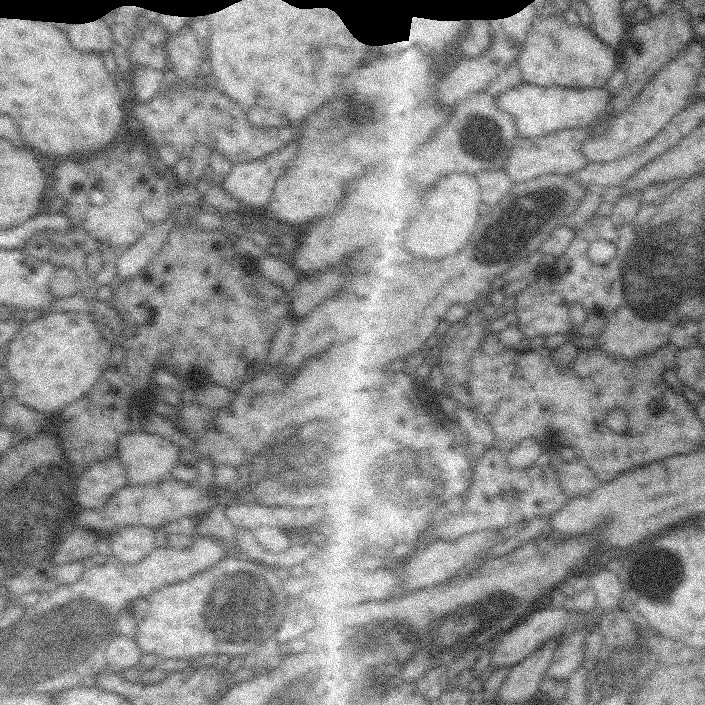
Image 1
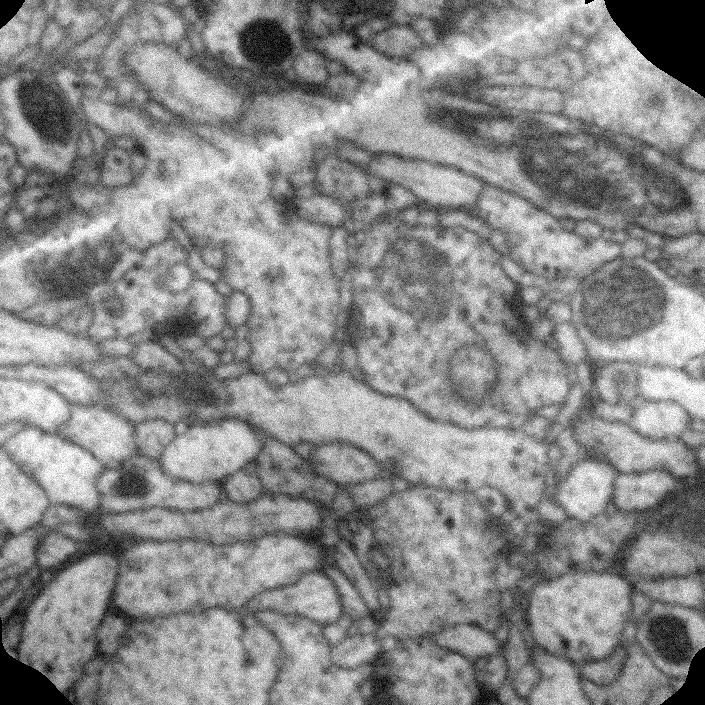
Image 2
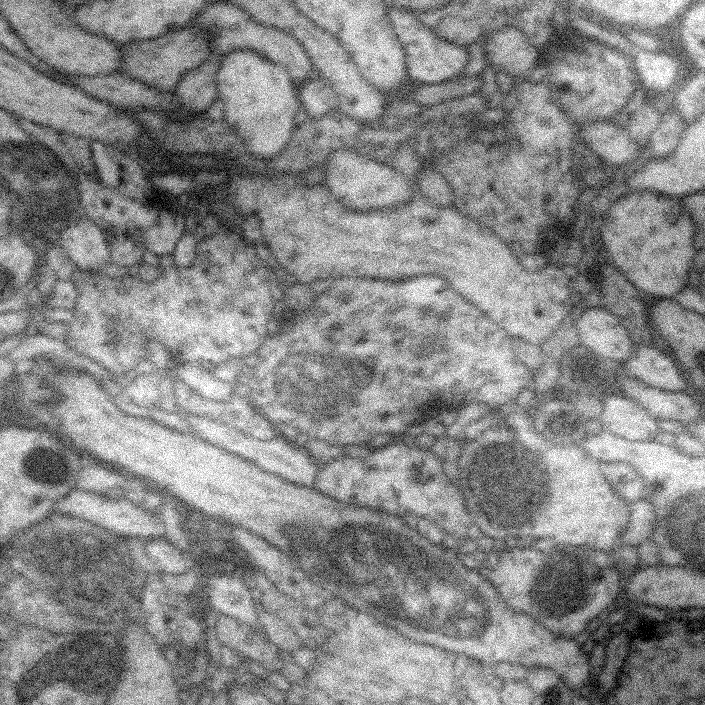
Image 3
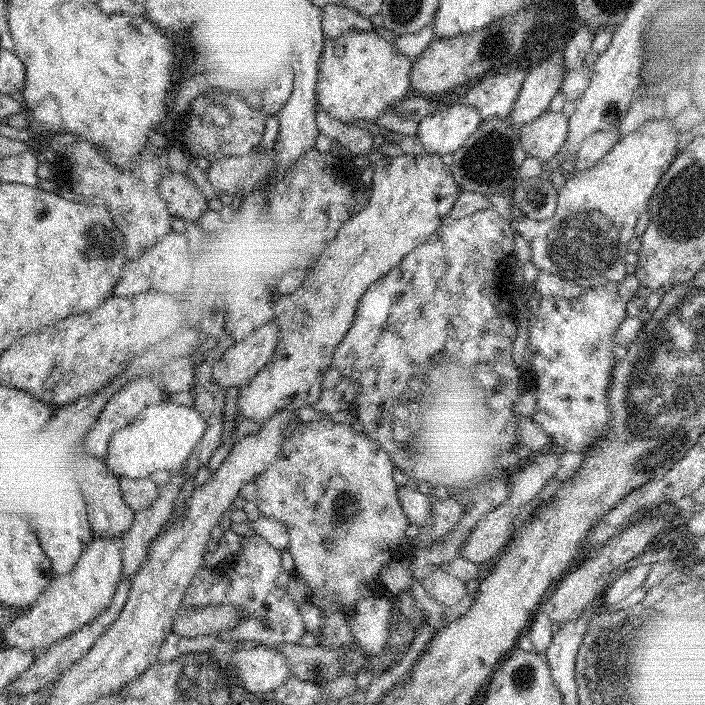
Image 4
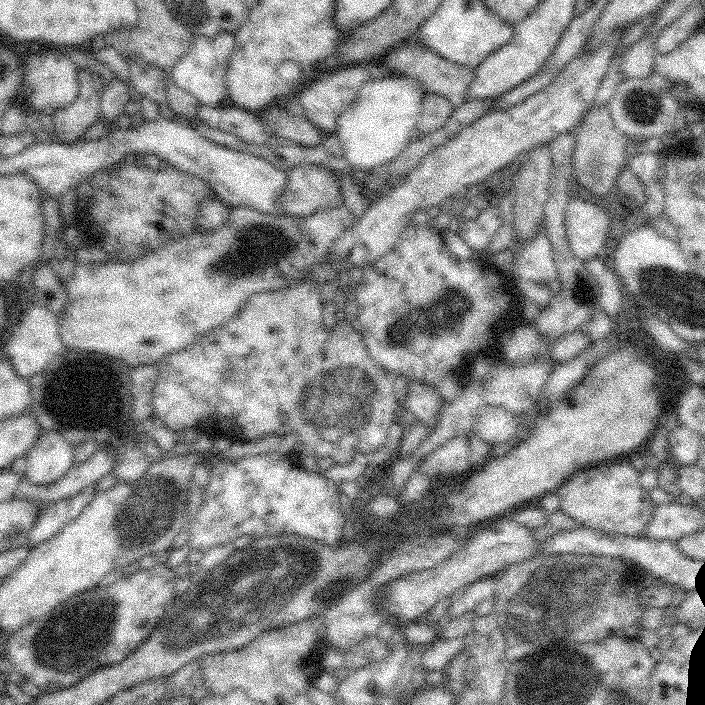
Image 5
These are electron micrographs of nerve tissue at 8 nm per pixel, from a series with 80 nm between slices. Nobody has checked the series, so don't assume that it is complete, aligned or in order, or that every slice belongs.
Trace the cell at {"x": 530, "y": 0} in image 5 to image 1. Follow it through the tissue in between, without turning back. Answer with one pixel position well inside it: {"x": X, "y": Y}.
{"x": 560, "y": 55}

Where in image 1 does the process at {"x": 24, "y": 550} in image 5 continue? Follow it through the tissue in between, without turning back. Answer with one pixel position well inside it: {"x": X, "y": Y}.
{"x": 123, "y": 653}

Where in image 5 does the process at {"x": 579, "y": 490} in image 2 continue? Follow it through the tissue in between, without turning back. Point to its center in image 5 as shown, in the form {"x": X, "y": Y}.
{"x": 39, "y": 336}

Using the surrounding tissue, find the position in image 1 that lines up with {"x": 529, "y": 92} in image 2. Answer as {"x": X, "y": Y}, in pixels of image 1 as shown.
{"x": 450, "y": 684}

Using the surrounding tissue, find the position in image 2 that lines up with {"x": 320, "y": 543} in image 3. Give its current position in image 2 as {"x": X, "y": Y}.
{"x": 519, "y": 141}

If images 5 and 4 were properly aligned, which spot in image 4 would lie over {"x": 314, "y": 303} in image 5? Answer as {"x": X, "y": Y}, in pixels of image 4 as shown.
{"x": 351, "y": 362}

